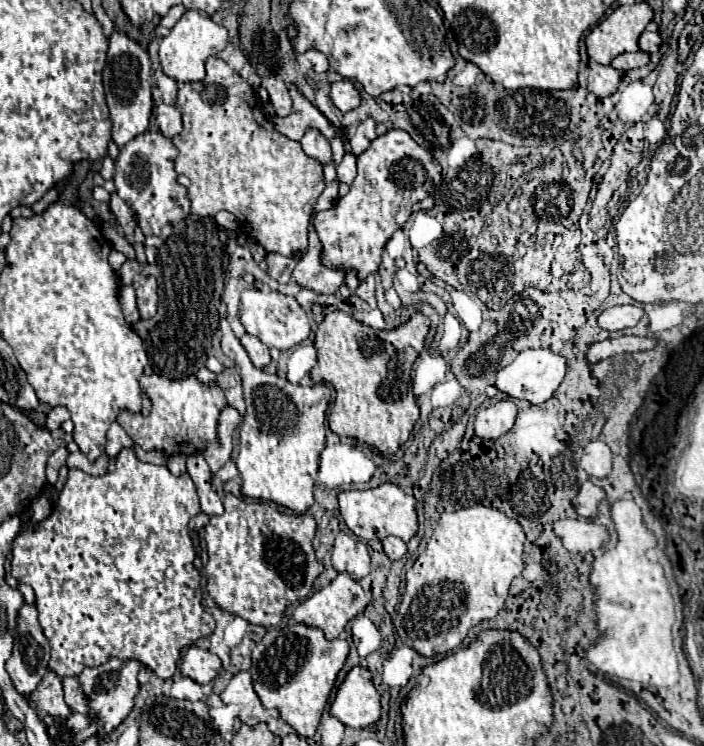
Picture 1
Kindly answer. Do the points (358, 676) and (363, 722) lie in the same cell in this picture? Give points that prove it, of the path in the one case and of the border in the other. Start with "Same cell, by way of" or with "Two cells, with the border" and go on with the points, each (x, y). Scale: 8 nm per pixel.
Same cell, by way of (356, 700)

